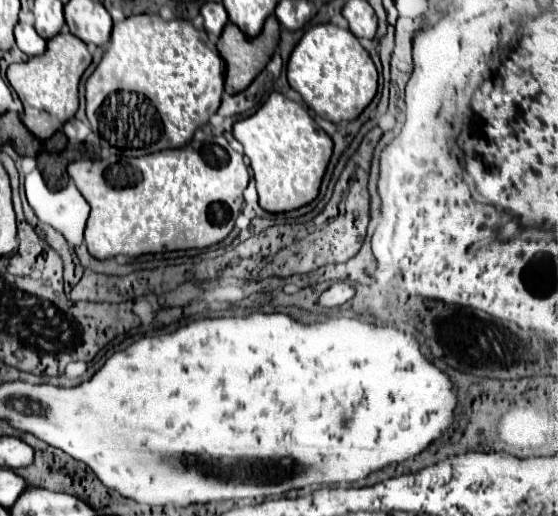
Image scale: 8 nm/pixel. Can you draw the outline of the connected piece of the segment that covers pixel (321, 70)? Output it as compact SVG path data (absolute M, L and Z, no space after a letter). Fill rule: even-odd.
M332 23L314 25L302 35L290 55L286 71L290 87L302 95L304 103L316 115L332 123L356 119L374 99L378 89L378 71L368 51L348 29Z

